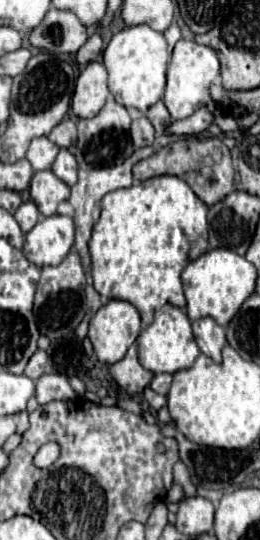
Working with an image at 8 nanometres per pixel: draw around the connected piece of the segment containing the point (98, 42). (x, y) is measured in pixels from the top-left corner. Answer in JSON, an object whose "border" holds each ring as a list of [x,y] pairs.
{"border":[[[95,32],[93,36],[89,36],[87,44],[83,44],[83,48],[77,52],[77,62],[79,62],[79,64],[89,64],[91,60],[101,58],[101,52],[103,52],[103,40],[101,40],[101,36]]]}

